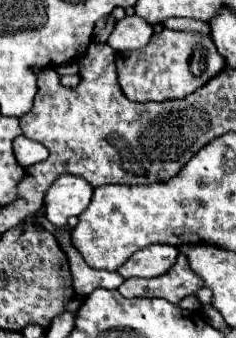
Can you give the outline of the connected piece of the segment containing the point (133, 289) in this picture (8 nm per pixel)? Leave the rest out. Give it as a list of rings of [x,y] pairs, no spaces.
[[[185,254],[177,256],[175,266],[157,278],[127,278],[117,290],[125,298],[163,298],[171,304],[179,304],[185,296],[203,288],[203,278],[197,276]]]

